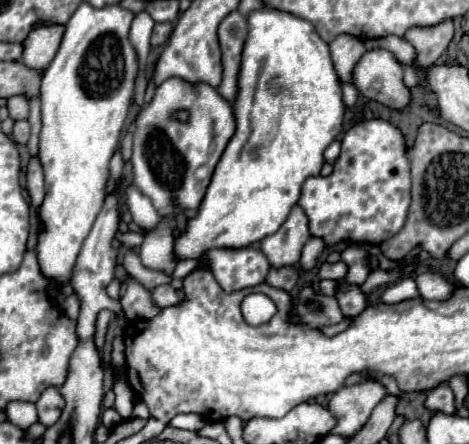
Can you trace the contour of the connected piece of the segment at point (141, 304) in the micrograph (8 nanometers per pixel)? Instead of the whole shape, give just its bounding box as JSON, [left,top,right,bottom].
[117,265,161,321]

